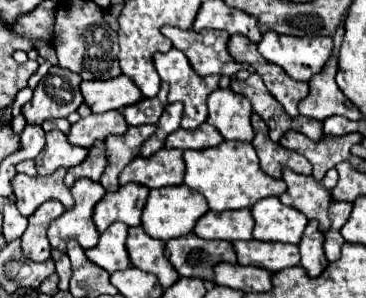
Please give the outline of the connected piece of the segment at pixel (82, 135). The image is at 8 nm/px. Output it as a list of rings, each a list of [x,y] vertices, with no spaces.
[[[103,112],[103,114],[89,114],[87,118],[79,118],[69,134],[67,140],[73,146],[91,148],[95,140],[105,140],[111,134],[125,134],[127,122],[121,112]]]

